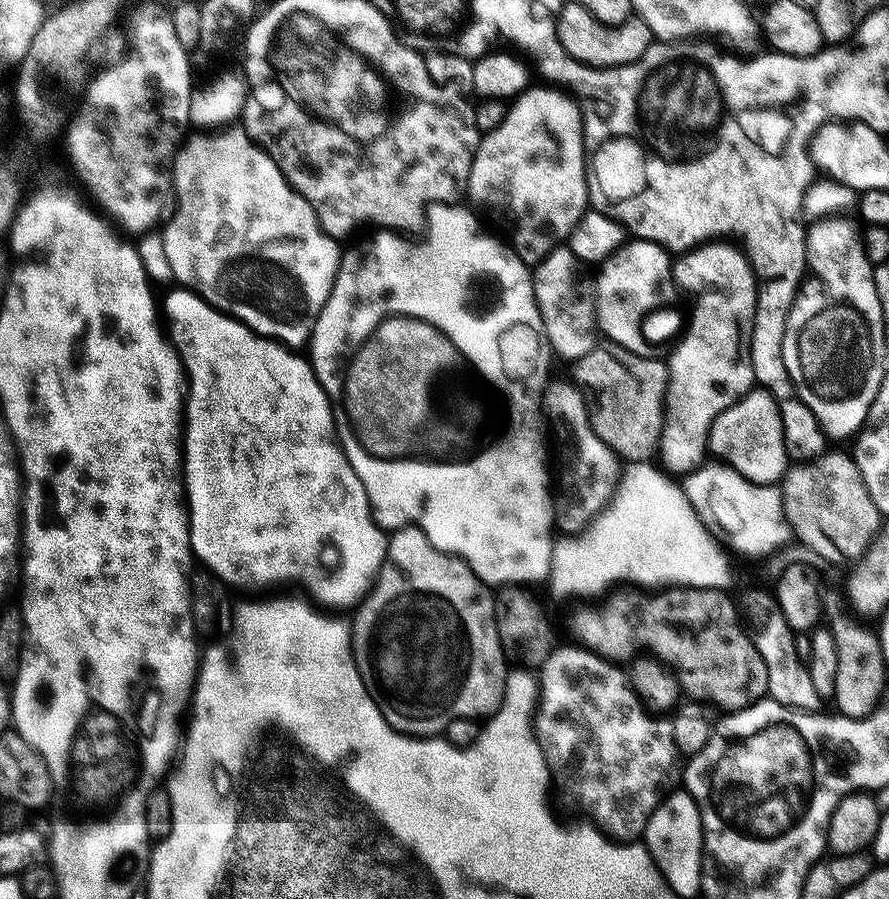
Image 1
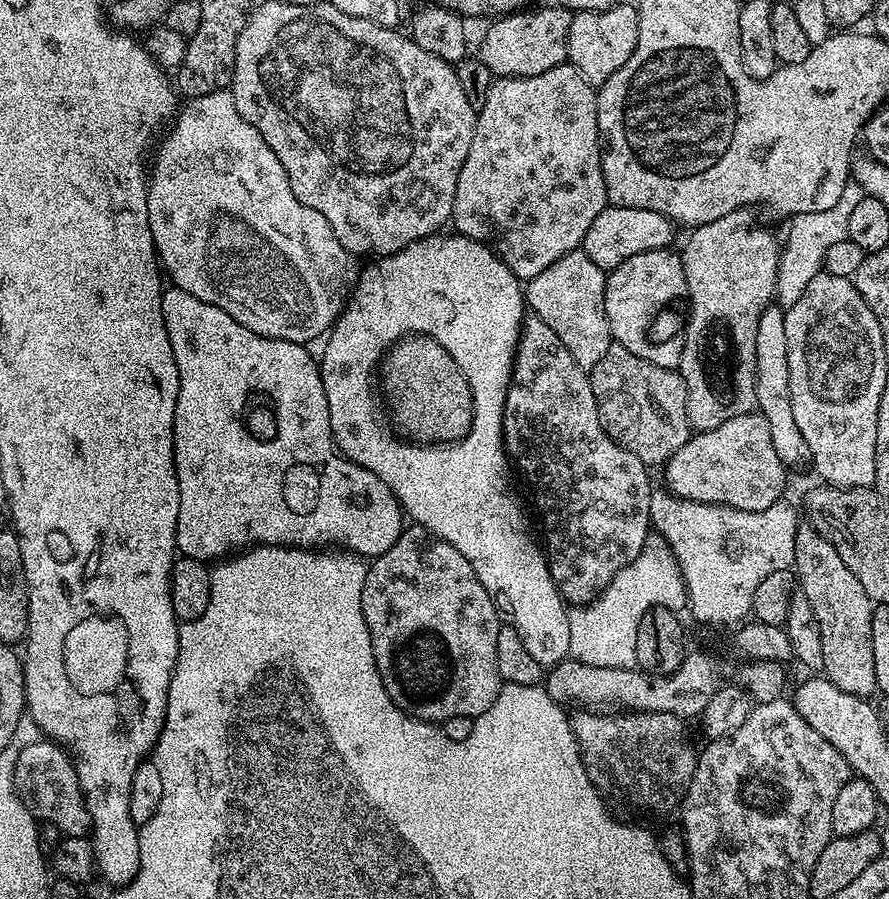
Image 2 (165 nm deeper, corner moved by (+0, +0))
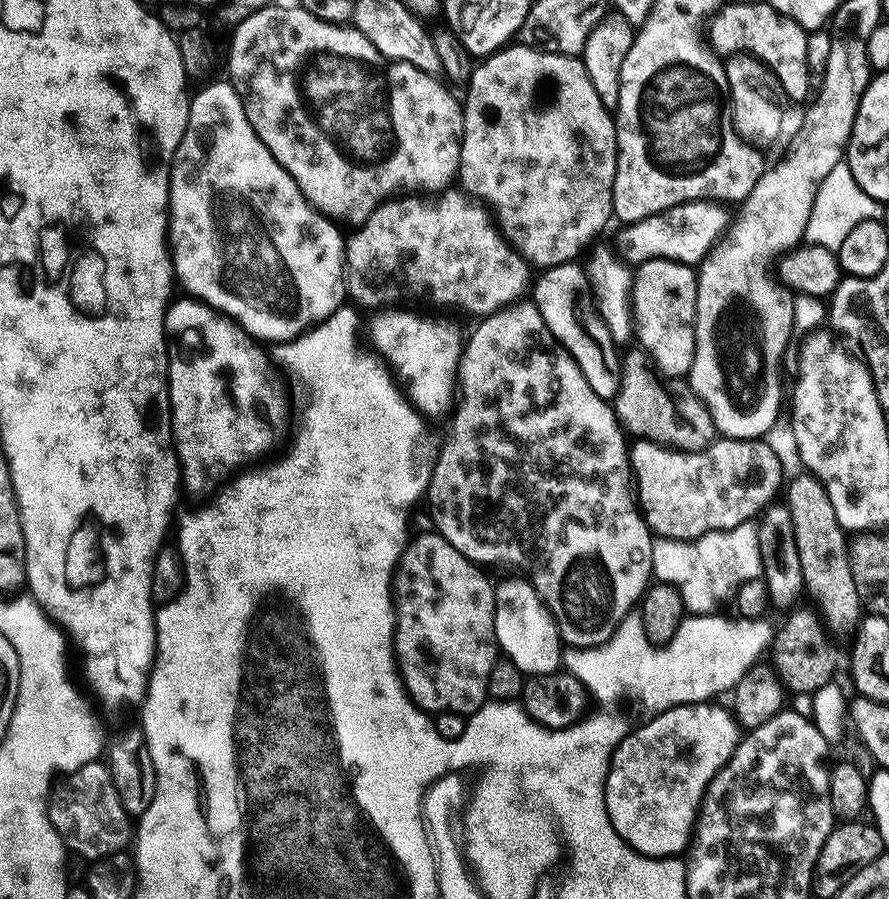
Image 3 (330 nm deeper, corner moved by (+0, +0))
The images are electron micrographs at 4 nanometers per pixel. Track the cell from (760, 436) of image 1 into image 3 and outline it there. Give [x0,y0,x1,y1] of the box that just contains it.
[630,438,786,540]

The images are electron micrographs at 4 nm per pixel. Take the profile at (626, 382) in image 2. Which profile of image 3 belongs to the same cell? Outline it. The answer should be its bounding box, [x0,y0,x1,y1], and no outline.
[614,346,718,452]

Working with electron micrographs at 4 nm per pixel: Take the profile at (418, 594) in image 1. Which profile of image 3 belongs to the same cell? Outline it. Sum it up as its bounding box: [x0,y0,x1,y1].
[392,531,498,718]

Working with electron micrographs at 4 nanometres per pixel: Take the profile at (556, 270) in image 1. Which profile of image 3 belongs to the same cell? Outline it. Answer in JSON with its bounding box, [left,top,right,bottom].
[530,262,622,402]

